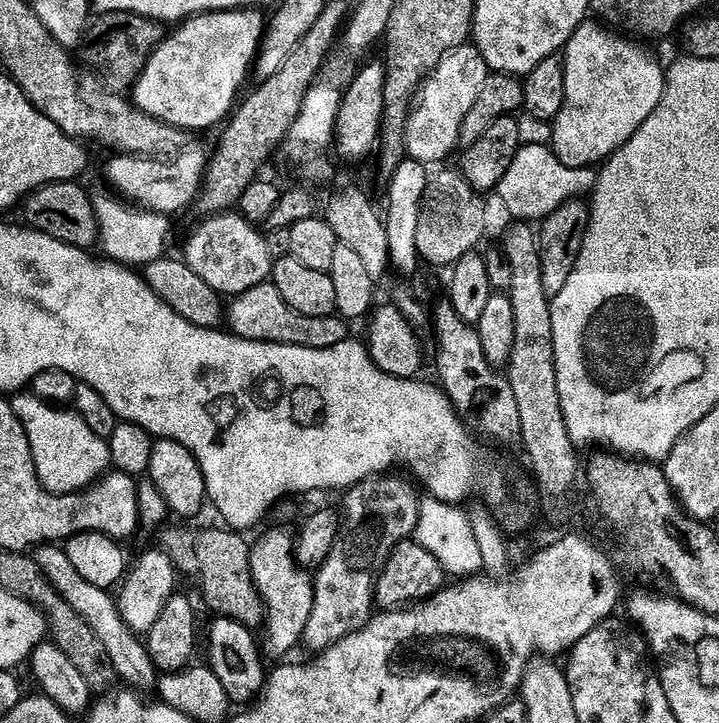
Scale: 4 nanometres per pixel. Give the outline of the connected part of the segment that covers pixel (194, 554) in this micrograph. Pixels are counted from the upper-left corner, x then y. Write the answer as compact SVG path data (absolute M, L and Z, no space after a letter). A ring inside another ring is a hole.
M165 527L163 531L160 533L164 532L160 536L160 540L162 543L162 548L163 551L168 553L168 557L173 560L173 562L176 563L176 571L177 573L184 574L184 572L189 572L190 575L196 576L196 580L198 583L200 583L200 592L202 595L204 595L204 600L206 603L209 604L210 607L212 608L217 608L219 615L221 617L227 618L229 620L236 620L239 622L239 624L244 624L250 629L256 630L261 627L265 623L266 620L266 609L264 607L264 599L260 597L260 591L256 589L256 583L253 582L252 580L252 571L250 570L250 544L249 541L244 541L239 531L236 530L225 530L223 527L220 528L212 528L209 530L209 532L200 532L195 536L194 533L192 532L187 532L186 529L184 528L168 528Z

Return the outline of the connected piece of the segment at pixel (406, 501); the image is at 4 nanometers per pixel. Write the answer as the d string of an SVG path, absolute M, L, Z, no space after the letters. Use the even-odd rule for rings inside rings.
M400 474L369 476L367 480L353 484L343 493L344 508L342 507L340 532L329 556L314 576L314 610L310 610L310 622L306 626L302 641L303 647L308 647L312 654L323 654L338 641L368 625L368 621L374 615L376 581L380 578L380 571L384 569L390 554L399 544L415 537L416 527L420 521L422 496L416 493L417 485L411 479L403 480L396 475Z

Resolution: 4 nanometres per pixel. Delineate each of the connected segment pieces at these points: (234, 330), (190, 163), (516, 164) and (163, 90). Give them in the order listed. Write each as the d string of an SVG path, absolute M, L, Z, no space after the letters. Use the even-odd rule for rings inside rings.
M271 282L254 286L254 290L246 290L241 296L231 301L226 308L226 324L231 335L242 340L257 340L263 344L289 344L314 350L326 350L349 339L349 323L339 315L326 318L306 318L290 306L286 306L286 298L278 294Z
M183 149L174 158L113 157L106 168L106 178L121 199L160 215L174 216L199 199L207 175L208 156L200 150Z
M525 144L513 153L511 164L496 189L496 195L499 196L503 206L512 216L511 219L518 222L540 222L547 219L549 214L556 212L567 201L579 199L594 192L599 180L599 176L592 176L594 171L596 171L595 167L572 168L566 166L547 145Z
M260 10L210 12L197 14L183 21L177 28L180 29L173 36L172 33L167 35L160 47L152 53L139 80L131 89L130 96L140 111L163 124L169 124L171 128L178 128L185 134L204 132L215 124L223 125L237 107L245 91L248 72L250 76L264 41L266 16L264 18Z

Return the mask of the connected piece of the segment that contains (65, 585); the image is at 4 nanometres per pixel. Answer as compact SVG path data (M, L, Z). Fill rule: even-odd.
M42 544L35 549L34 559L57 594L82 617L86 626L94 630L94 634L98 634L98 642L102 642L117 677L121 681L124 679L128 683L125 685L132 690L144 690L140 688L148 688L151 684L153 687L158 680L154 662L150 658L145 641L124 625L113 593L98 586L90 586L90 582L86 582L86 578L82 578L82 574L74 570L74 562L70 562L67 551L63 547L56 544Z

